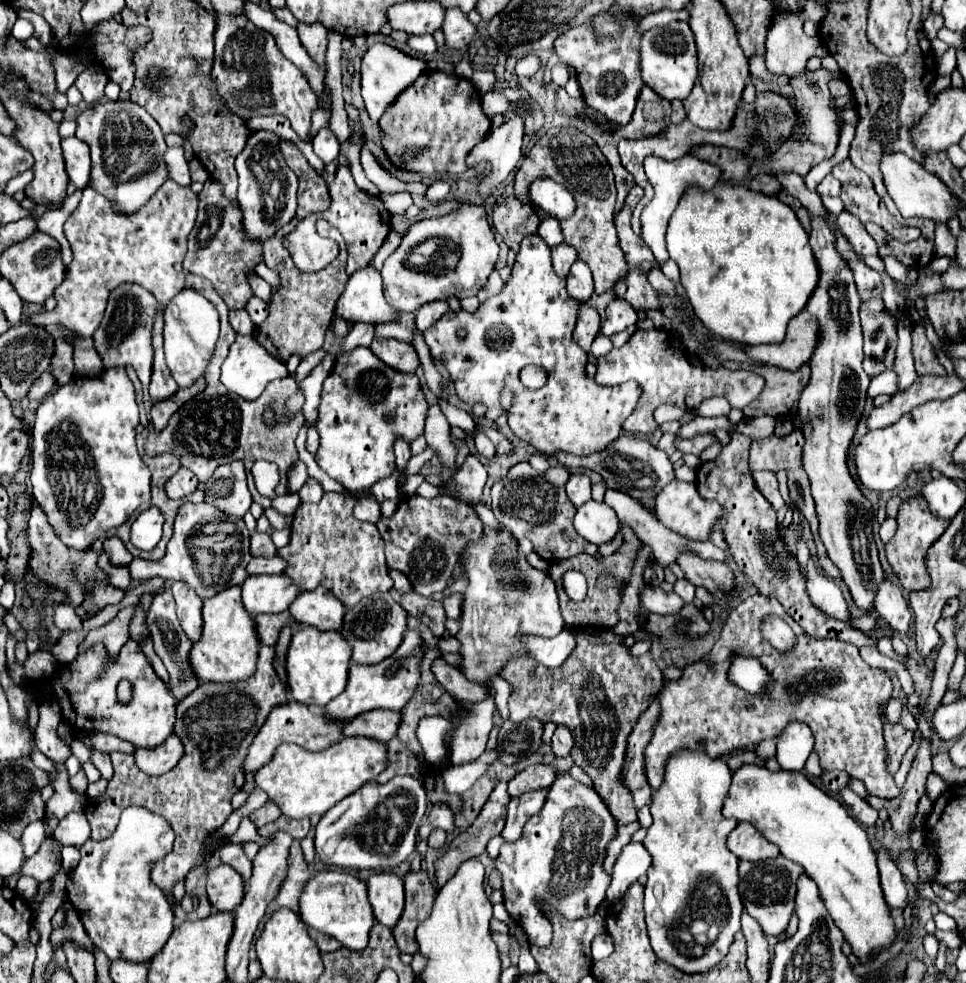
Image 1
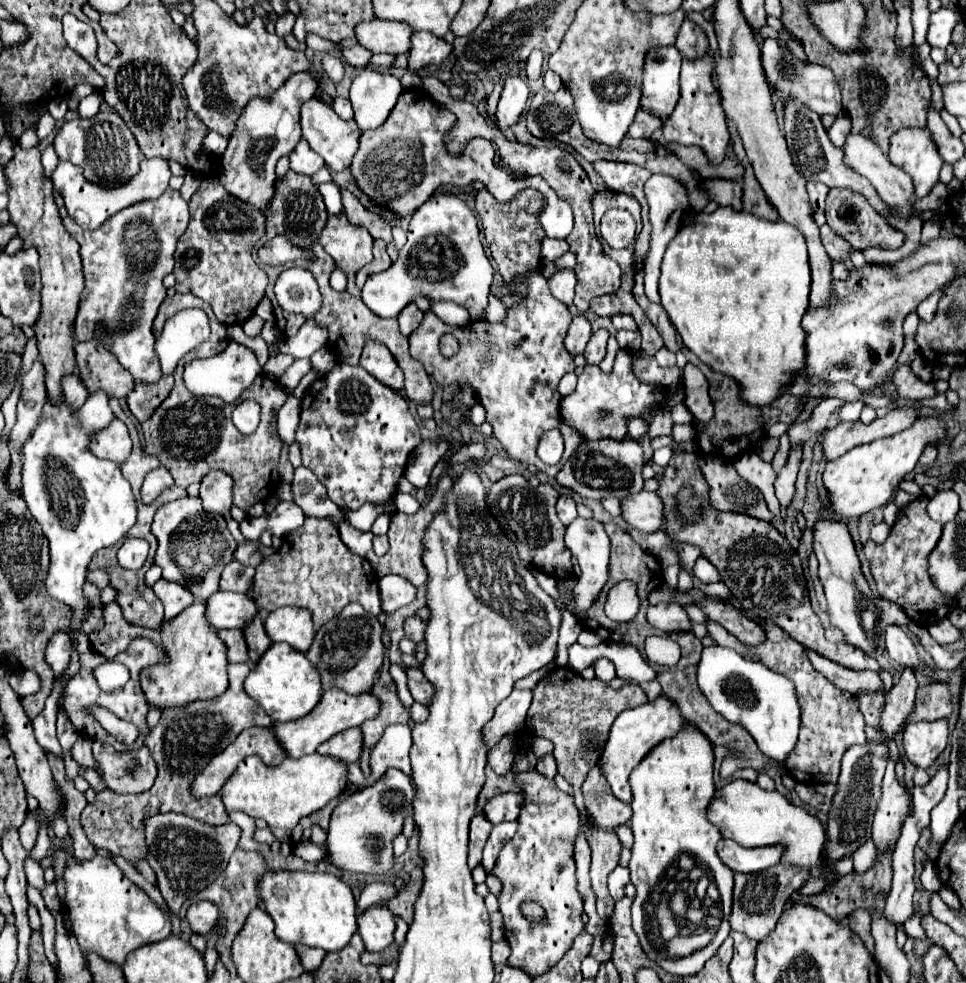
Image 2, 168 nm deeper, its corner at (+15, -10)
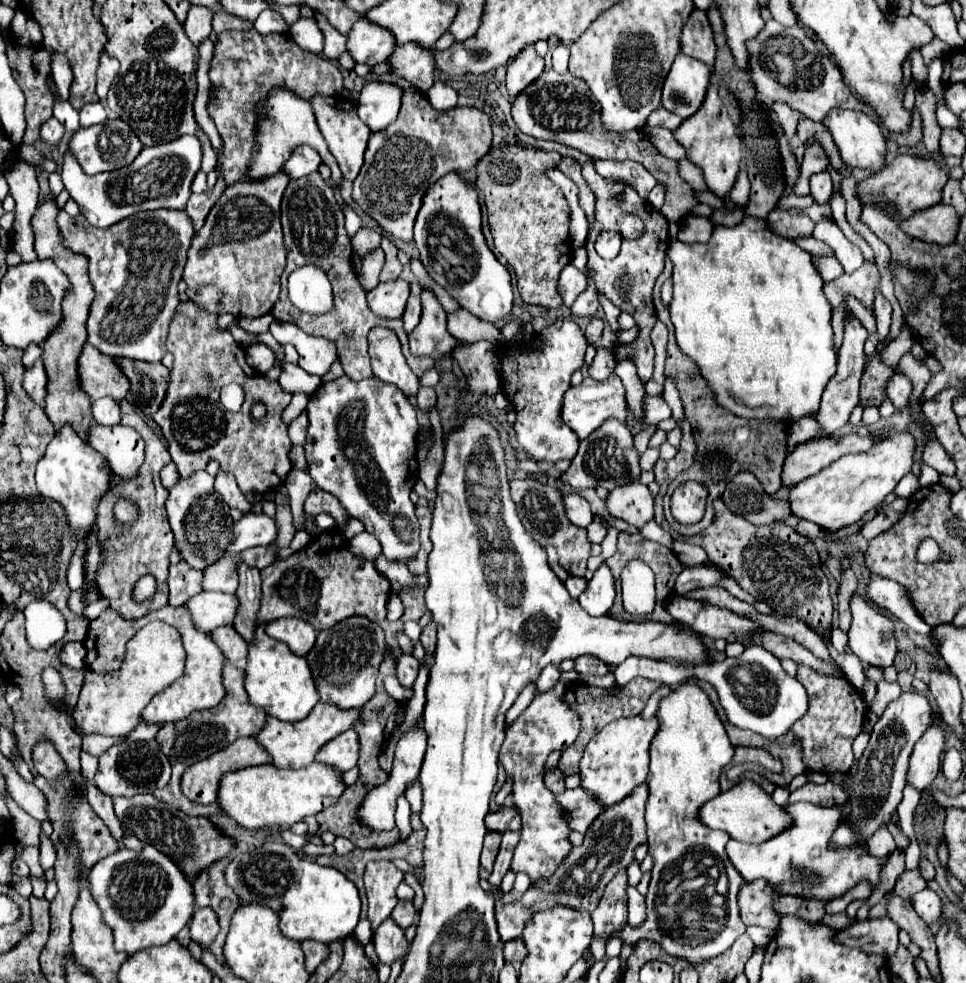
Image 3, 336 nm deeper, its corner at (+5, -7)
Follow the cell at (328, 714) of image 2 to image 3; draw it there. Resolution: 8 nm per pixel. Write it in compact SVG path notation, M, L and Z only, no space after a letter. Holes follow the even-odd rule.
M319 703L303 721L287 723L287 721L279 721L275 717L267 717L265 727L255 735L255 739L271 753L273 763L277 767L301 769L301 767L307 767L315 761L317 751L327 741L335 739L337 735L341 735L343 731L353 727L353 723L361 717L361 713L363 713L361 709L339 709L337 705L331 705L331 703Z

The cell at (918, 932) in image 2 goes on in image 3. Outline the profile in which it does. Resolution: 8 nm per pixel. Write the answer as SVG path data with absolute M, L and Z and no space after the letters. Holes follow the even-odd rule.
M925 887L923 891L919 891L915 897L913 897L913 907L917 911L917 915L927 923L927 925L933 925L941 919L941 911L943 911L943 901L941 897Z

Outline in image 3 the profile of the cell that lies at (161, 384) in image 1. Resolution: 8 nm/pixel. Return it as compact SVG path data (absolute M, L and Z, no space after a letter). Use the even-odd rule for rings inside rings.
M157 209L131 215L109 229L97 229L91 227L83 215L71 217L59 211L57 223L63 243L71 247L71 251L89 257L89 277L95 287L95 299L89 309L87 341L111 357L161 363L167 353L167 325L179 305L177 283L195 233L191 217L177 209Z

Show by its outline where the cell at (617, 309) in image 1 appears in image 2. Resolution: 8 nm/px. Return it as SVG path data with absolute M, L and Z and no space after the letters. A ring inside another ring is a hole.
M597 330L597 332L591 336L591 340L589 340L589 344L587 344L585 352L583 352L587 364L599 364L599 362L605 358L607 338L609 338L607 330Z

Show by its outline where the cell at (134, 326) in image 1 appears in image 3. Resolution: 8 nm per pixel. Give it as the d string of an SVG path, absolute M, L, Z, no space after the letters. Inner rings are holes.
M85 343L81 351L79 379L81 379L81 389L91 399L113 397L115 401L121 401L131 389L131 383L127 381L125 373L119 369L115 357L101 353L91 343Z

